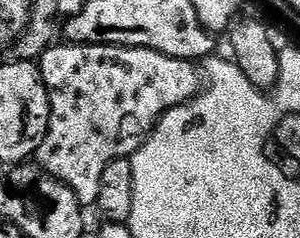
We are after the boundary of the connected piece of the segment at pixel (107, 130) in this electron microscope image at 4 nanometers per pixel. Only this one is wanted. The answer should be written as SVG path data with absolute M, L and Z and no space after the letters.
M54 44L41 55L41 79L49 93L49 131L35 155L36 165L53 178L58 178L89 208L99 196L99 183L107 164L120 158L132 159L139 147L153 134L161 118L176 106L197 97L203 89L197 62L172 58L158 50L142 46L87 46Z

